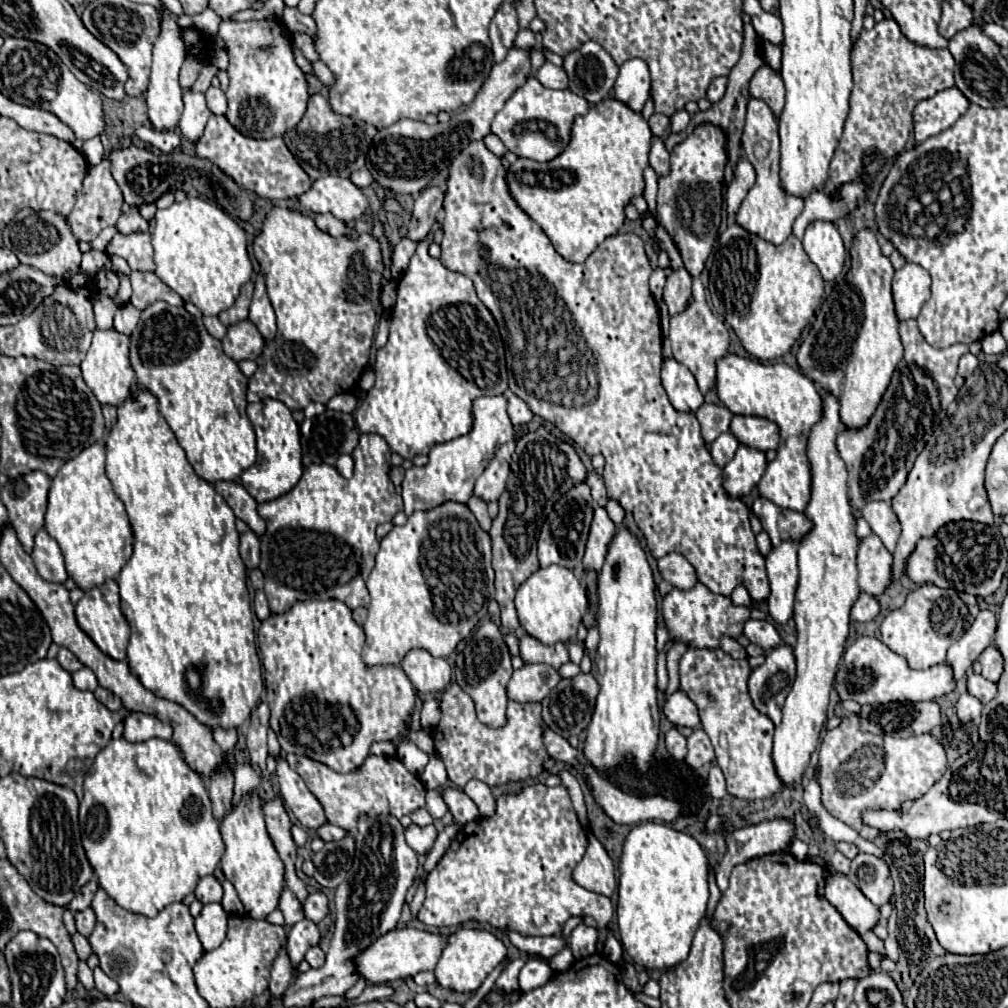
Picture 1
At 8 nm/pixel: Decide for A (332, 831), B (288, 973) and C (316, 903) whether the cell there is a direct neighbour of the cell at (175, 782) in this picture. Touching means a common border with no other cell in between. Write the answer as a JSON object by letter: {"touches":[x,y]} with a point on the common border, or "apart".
{"A":"apart","B":"apart","C":"apart"}

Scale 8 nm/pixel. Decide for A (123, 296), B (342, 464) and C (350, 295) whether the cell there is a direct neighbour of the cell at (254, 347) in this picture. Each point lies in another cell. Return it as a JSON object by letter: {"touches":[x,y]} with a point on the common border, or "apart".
{"A":"apart","B":"apart","C":{"touches":[262,350]}}

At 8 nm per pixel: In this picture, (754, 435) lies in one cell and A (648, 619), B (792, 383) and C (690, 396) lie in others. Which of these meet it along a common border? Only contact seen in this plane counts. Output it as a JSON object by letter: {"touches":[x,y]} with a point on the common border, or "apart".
{"A":"apart","B":{"touches":[764,418]},"C":"apart"}

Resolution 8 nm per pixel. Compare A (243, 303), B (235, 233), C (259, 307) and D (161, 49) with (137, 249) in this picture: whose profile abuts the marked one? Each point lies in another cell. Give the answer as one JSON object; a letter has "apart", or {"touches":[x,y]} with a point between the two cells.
{"A":"apart","B":{"touches":[152,250]},"C":"apart","D":"apart"}

